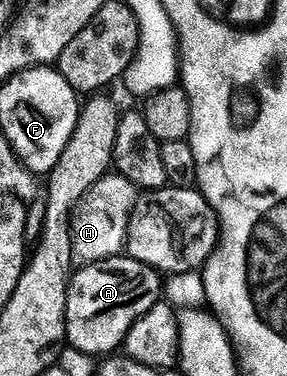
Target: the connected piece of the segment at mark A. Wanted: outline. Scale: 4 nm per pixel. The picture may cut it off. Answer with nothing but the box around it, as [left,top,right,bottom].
[65,255,163,354]

